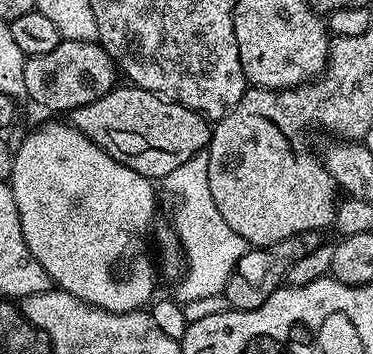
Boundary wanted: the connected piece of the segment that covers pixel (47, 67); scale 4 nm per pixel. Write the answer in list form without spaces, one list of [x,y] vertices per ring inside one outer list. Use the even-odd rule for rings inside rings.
[[[62,40],[51,54],[35,54],[28,57],[23,66],[23,82],[27,86],[25,96],[33,99],[41,108],[49,112],[72,112],[79,106],[87,106],[87,102],[95,102],[103,98],[103,94],[113,91],[119,80],[119,69],[113,59],[105,53],[100,43],[91,40]]]

